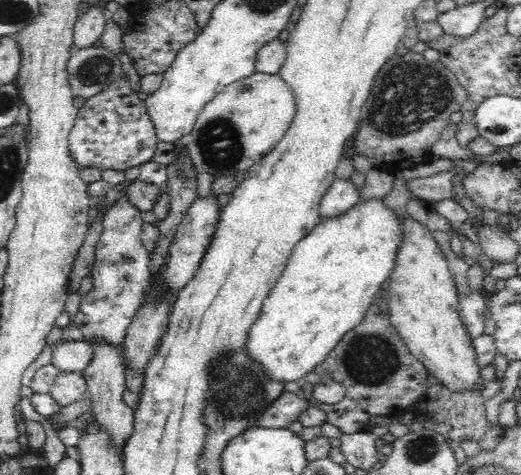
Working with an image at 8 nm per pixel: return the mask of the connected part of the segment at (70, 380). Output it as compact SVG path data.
M59 371L49 393L61 407L82 400L87 396L87 384L83 372Z

